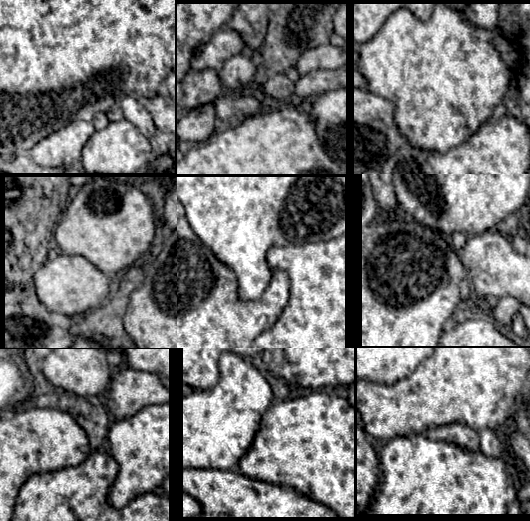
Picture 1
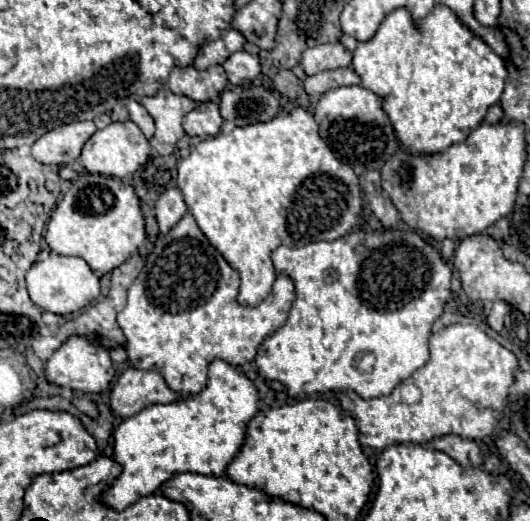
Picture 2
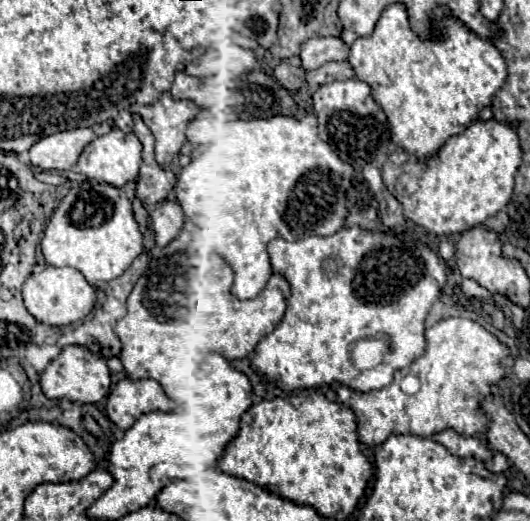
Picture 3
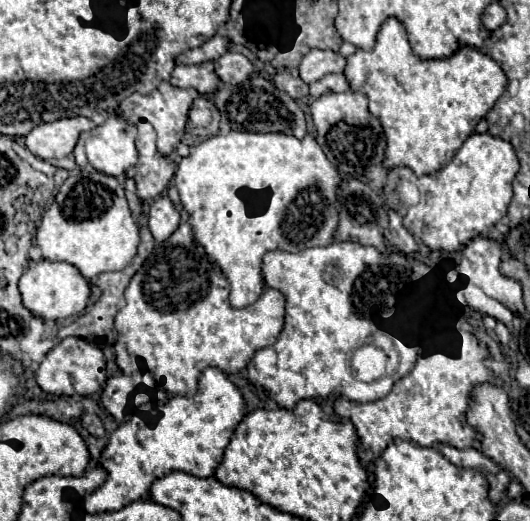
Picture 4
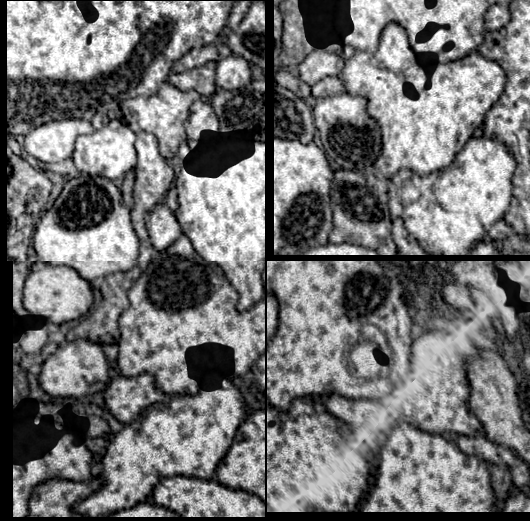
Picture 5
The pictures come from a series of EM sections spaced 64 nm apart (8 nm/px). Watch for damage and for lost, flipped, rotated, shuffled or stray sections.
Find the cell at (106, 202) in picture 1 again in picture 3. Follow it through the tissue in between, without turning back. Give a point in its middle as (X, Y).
(93, 229)

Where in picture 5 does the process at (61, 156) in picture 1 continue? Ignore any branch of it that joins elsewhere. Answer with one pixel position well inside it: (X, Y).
(54, 142)

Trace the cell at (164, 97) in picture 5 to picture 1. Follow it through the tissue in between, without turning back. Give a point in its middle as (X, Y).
(168, 114)

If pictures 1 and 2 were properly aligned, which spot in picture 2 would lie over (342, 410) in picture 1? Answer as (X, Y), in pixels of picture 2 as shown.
(336, 415)

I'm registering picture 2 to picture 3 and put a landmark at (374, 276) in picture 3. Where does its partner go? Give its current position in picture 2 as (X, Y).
(374, 285)

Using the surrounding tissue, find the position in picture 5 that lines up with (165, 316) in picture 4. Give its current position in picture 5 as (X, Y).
(172, 316)

